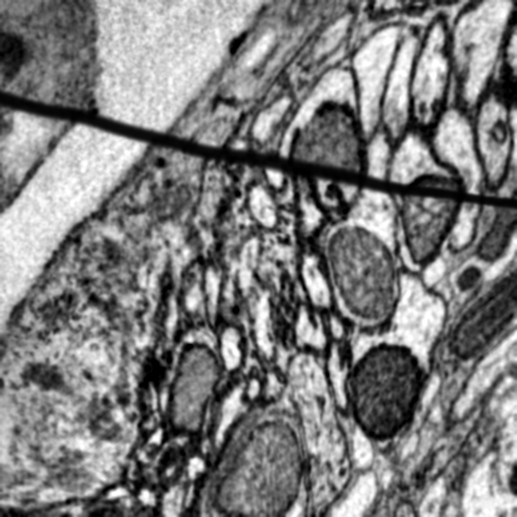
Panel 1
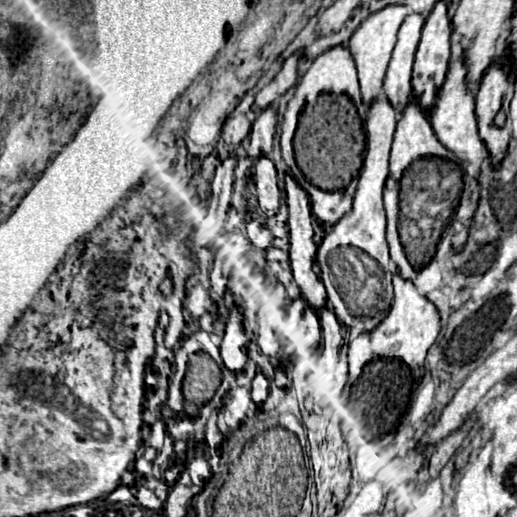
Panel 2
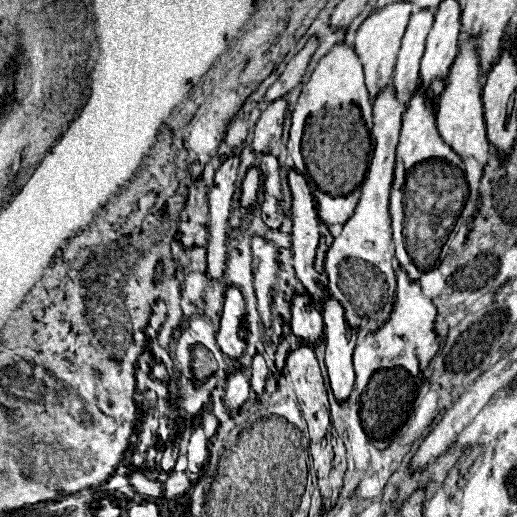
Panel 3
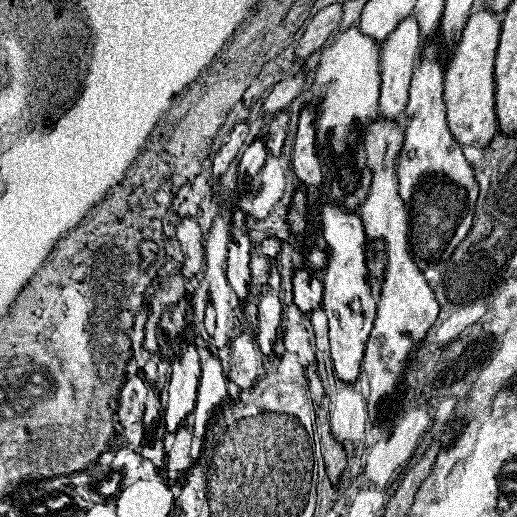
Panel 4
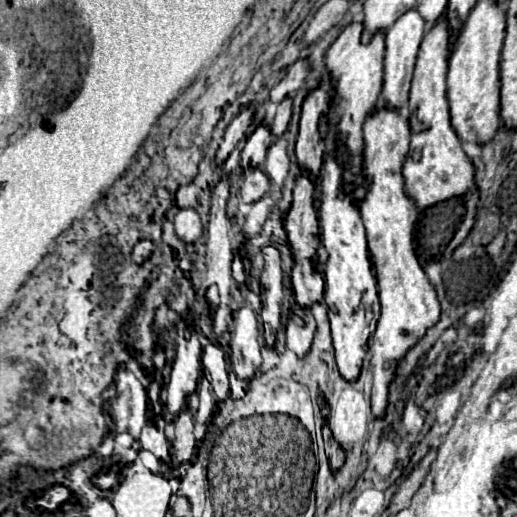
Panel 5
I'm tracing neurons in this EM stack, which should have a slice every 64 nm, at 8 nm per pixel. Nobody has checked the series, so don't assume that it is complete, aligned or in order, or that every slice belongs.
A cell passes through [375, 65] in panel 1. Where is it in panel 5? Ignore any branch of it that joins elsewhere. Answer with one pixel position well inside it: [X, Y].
[384, 8]

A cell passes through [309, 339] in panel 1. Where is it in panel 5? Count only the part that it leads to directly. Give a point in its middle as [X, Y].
[301, 224]

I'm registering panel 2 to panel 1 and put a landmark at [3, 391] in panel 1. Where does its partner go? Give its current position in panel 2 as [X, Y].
[4, 402]

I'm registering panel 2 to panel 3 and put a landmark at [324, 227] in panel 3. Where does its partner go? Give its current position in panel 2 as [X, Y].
[321, 223]

